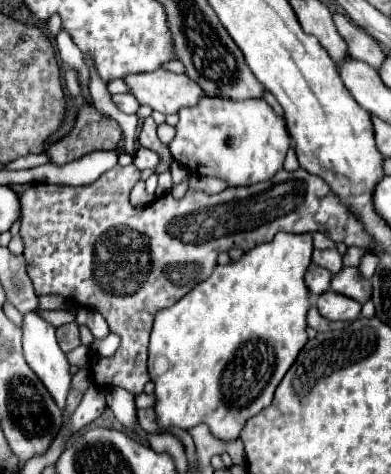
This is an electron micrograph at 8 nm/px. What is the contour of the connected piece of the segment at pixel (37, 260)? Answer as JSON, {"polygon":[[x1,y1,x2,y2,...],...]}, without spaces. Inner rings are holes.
{"polygon":[[115,165,111,171,103,173,95,183,91,185,81,185,81,187,71,187,71,185,47,185,47,183,33,183,29,185,23,195,21,195,21,239,23,239,23,245,25,245,25,259,27,259,27,273,33,281,33,287,35,287,35,293,37,295,49,295,49,293,57,293,57,295,63,295,65,299,73,301,73,303,81,303,85,307,91,307,91,309,99,309,99,313,107,319,109,323,109,329,111,333,117,333,121,337,121,345,117,349,117,353,113,357,97,357,93,361,93,381,95,385,99,387,107,387,107,385,117,385,117,387,123,387,131,393,141,393,145,383,149,381,149,373,147,373,147,343,149,343,149,333,151,333,151,325,153,325,153,317,159,309,163,307,171,307,175,301,179,301,183,295,187,295,195,285,199,285,201,281,205,281,215,265,217,265,217,257,219,253,227,253,231,249,243,249,243,251,249,251,253,247,257,247,259,243,265,243,265,241,271,241,275,237,275,233,279,231,285,231,285,233,313,233,313,231,319,231,319,233,325,233,329,235,333,241,345,241,345,245,357,245,357,247,373,247,375,245,375,239,363,229,363,225,347,211,347,207,331,193,329,185,321,179,321,177,315,177,311,173,307,173,305,169,297,169,297,171,285,171,281,169,279,173,275,173,269,181,263,181,263,183,257,183,257,185,251,185,251,187,235,187,235,189,225,189,217,195,207,195,207,193,191,193,187,191,187,195,183,199,173,199,171,193,165,193,163,197,159,197,155,203,151,203,149,207,145,209,133,209,131,203,129,203,129,192,134,185,140,181,140,171,134,165,128,166]]}

